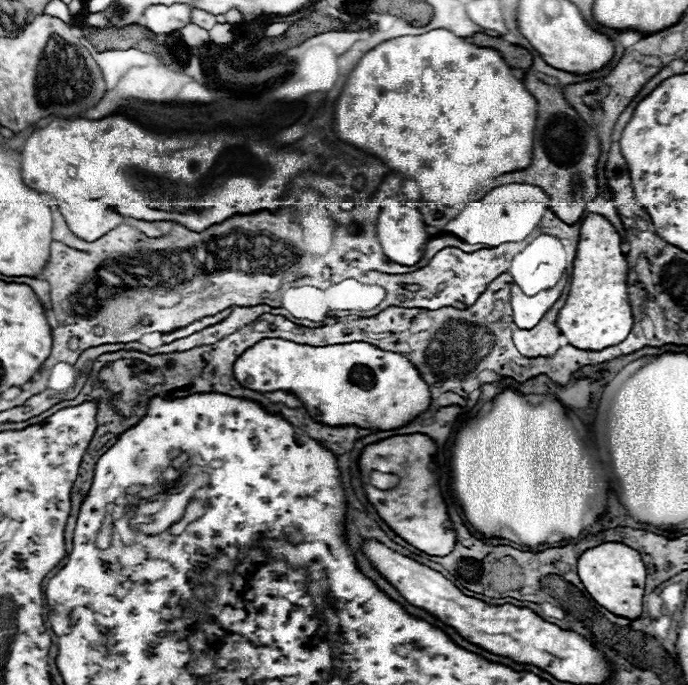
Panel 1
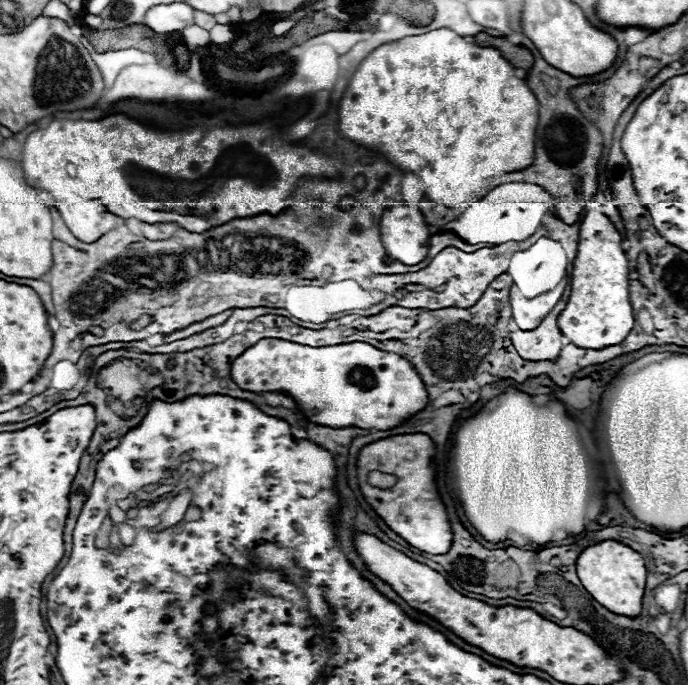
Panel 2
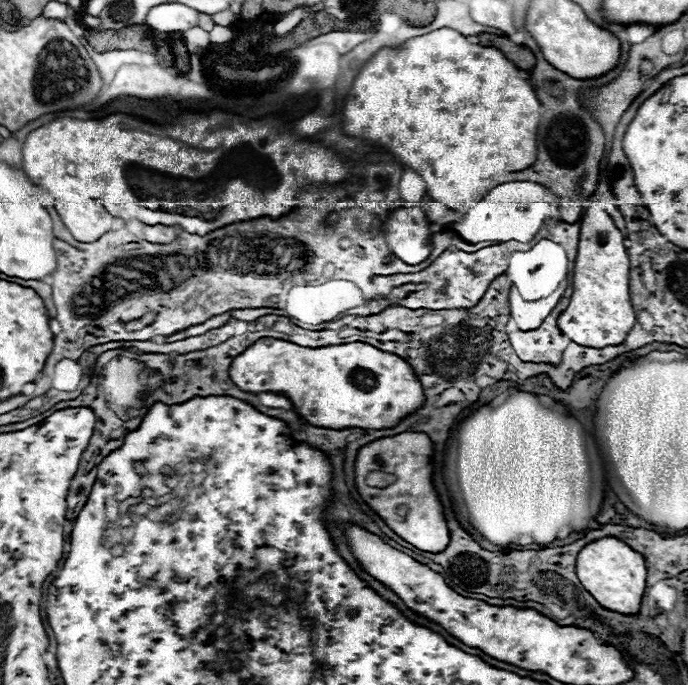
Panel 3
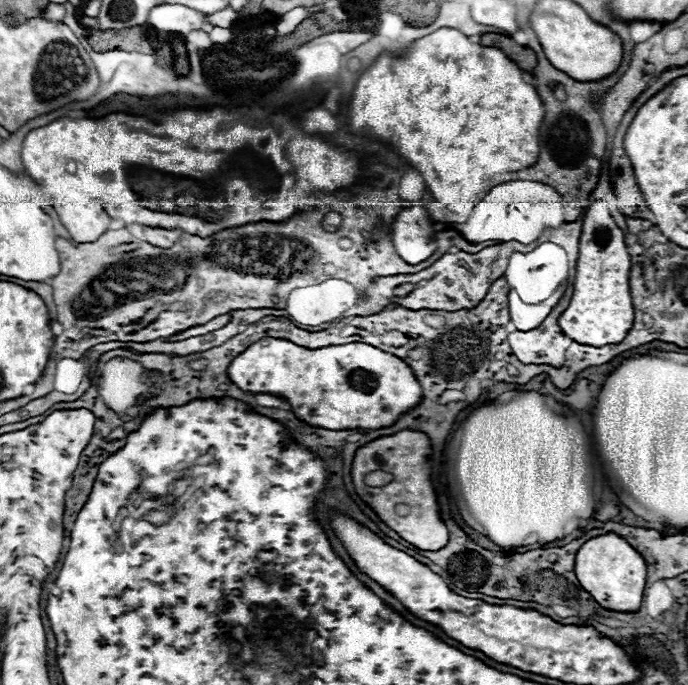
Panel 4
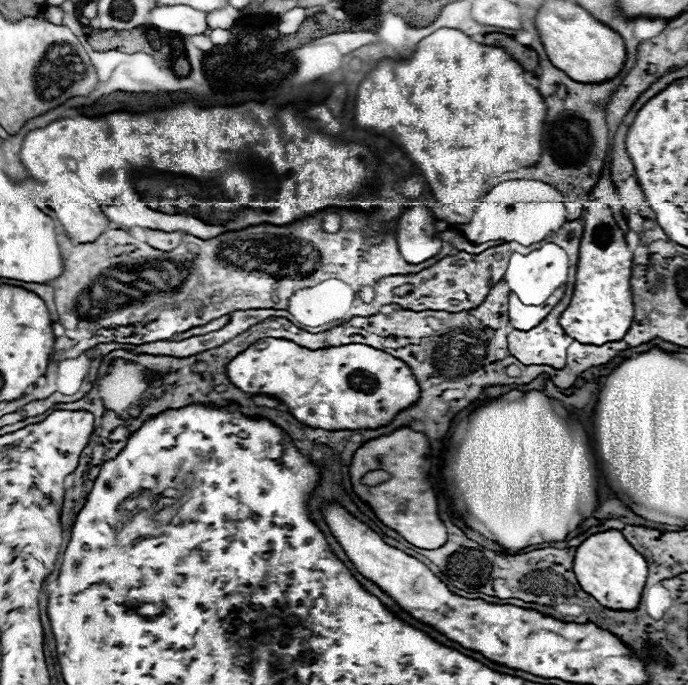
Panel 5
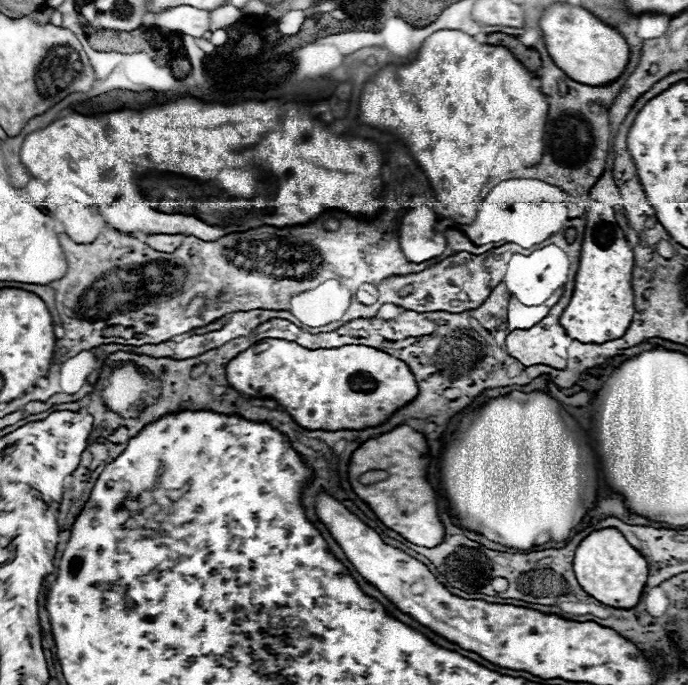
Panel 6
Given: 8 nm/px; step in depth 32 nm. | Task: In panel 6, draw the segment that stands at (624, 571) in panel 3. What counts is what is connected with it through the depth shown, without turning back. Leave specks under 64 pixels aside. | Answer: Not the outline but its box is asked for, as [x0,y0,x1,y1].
[572,528,648,608]

